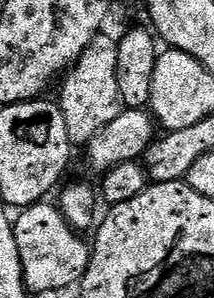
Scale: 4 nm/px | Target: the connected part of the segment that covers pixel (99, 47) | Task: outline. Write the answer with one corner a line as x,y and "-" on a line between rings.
101,31
89,43
88,48
75,60
67,75
58,97
64,123
68,128
71,146
82,147
96,135
100,129
114,121
124,110
117,84
116,66
119,61
118,39

